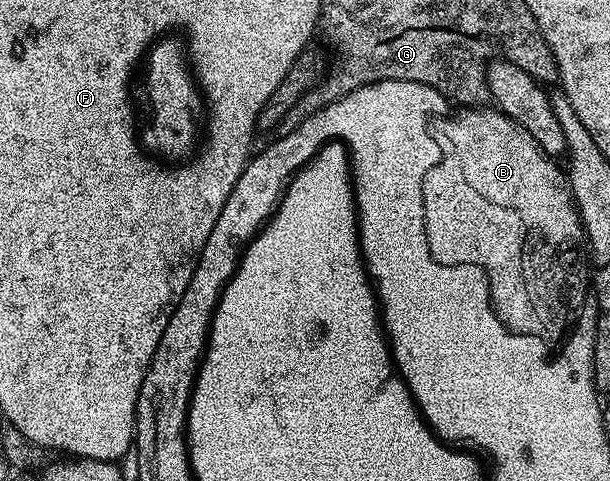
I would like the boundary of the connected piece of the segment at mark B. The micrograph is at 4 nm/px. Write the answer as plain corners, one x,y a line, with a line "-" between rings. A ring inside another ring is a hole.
487,105
461,110
460,119
455,119
449,125
450,136
457,139
458,154
462,160
463,171
467,179
474,184
488,199
502,203
506,207
515,207
520,211
525,221
533,221
536,225
548,225
555,228
557,233
563,233
567,240
584,236
583,220
579,217
579,208
575,205
575,198
571,196
571,184
568,176
558,167
552,156
546,155
535,143
525,137
521,125
512,123
511,119
498,109
-
499,127
507,127
500,137
499,143
495,138
499,135

